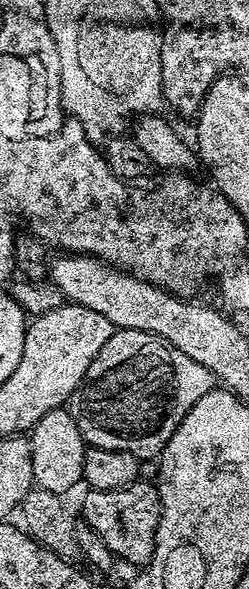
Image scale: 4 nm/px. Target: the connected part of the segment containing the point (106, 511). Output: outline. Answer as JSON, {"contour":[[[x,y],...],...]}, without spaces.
{"contour":[[[138,481],[123,489],[90,490],[88,494],[85,499],[84,522],[95,529],[103,541],[107,541],[107,549],[111,549],[116,558],[138,565],[148,564],[153,557],[157,526],[161,520],[161,498],[156,486],[149,481]]]}

